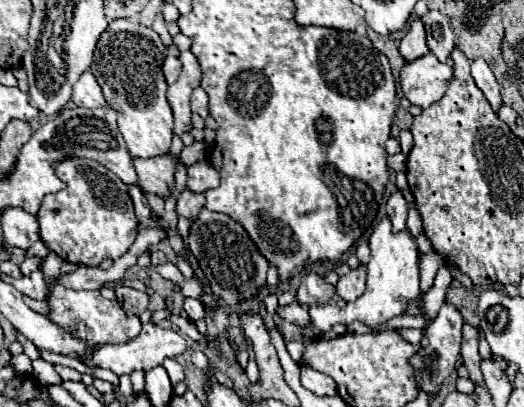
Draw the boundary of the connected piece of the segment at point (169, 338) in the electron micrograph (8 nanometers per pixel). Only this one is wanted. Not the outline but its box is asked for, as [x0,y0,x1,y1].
[91,323,187,375]

